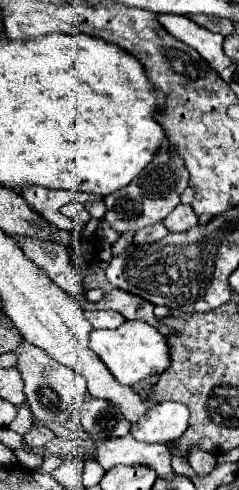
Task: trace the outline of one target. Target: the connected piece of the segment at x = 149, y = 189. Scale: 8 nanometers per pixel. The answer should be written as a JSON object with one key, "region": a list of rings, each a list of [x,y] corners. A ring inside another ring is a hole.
{"region":[[[163,146],[155,152],[155,158],[151,164],[125,188],[119,188],[117,192],[111,192],[111,196],[105,198],[107,214],[103,220],[111,224],[117,232],[127,230],[139,230],[157,222],[163,222],[163,218],[179,204],[179,196],[189,186],[189,172],[185,168],[185,162],[181,156],[173,154],[169,146]]]}

